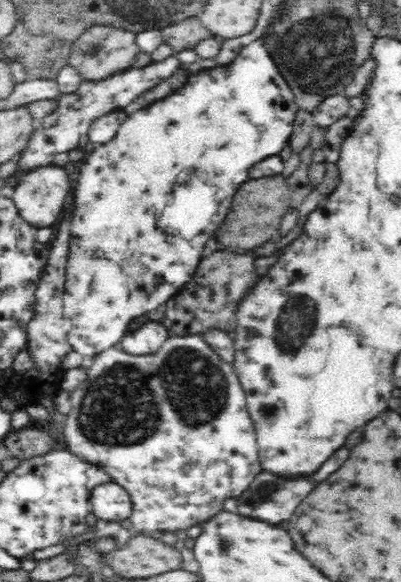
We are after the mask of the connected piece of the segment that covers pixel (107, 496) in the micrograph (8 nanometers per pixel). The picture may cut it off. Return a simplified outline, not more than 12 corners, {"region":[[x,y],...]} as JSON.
{"region":[[113,480],[88,499],[103,521],[125,523],[133,512],[130,494]]}

